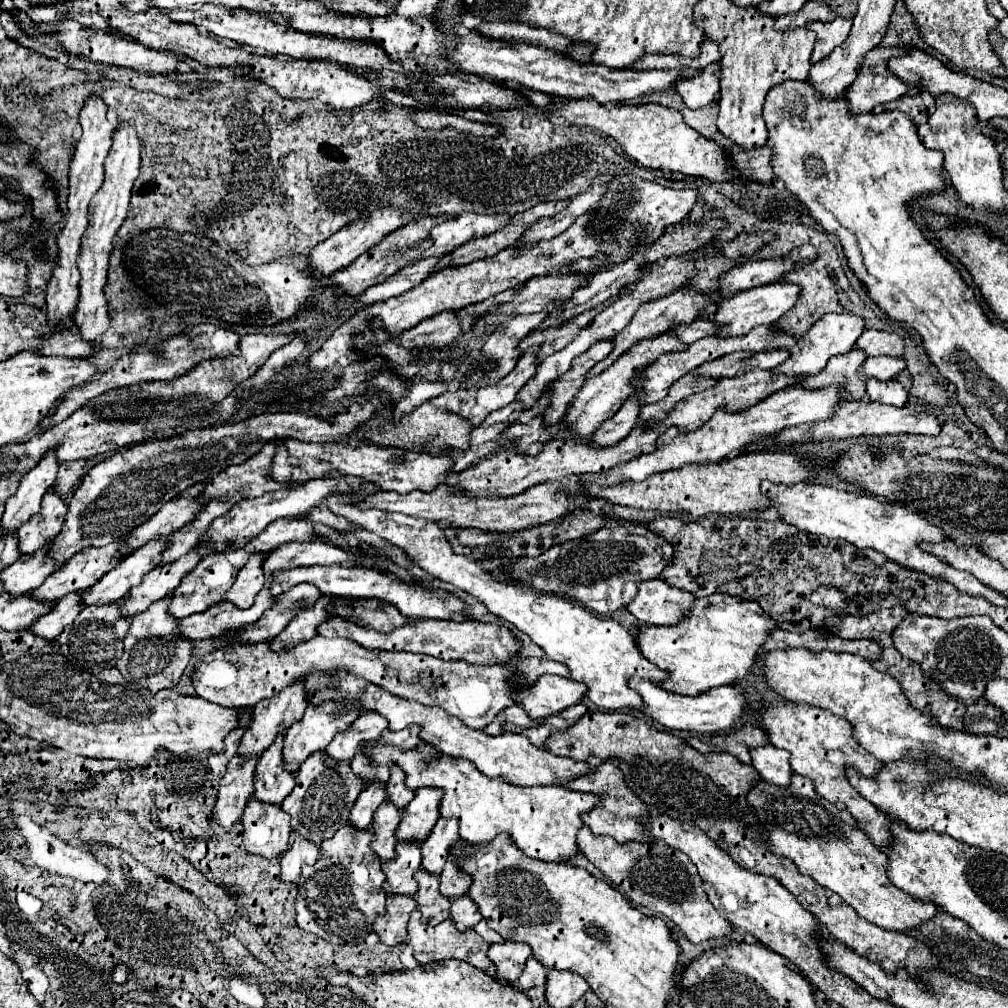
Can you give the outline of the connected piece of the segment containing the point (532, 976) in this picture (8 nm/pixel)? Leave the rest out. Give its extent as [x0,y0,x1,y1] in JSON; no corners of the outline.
[518,957,546,991]

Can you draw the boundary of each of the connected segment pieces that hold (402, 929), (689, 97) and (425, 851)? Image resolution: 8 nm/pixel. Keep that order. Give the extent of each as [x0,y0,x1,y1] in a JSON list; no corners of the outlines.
[[374,895,416,945],[676,61,720,109],[420,817,458,875]]

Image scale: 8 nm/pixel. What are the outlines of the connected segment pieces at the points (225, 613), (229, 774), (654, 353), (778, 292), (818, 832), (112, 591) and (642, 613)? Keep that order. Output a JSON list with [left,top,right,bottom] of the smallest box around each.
[[178,587,274,641],[212,755,256,831],[564,333,688,439],[708,281,800,337],[746,773,938,931],[82,537,170,605],[626,579,694,625]]

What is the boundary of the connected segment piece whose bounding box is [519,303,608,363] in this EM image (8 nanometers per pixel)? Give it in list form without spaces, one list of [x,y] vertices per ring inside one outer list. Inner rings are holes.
[[[608,303],[585,311],[570,321],[562,323],[558,327],[534,331],[520,342],[519,347],[524,352],[528,349],[538,347],[537,361],[540,363],[549,355],[552,355],[568,345],[583,328],[591,323],[594,317],[599,314],[606,305],[608,305]]]

